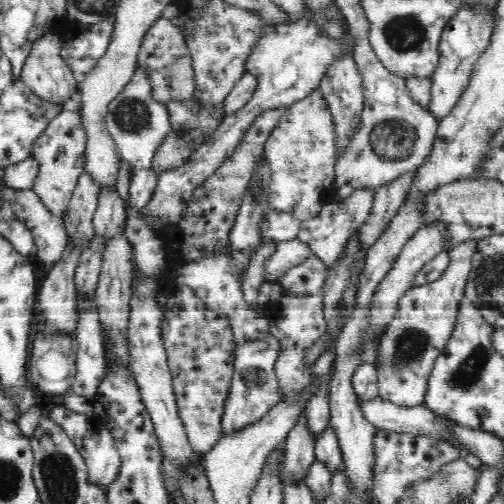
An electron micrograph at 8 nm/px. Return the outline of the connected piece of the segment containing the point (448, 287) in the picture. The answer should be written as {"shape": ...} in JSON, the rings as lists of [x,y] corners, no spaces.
{"shape":[[[470,239],[454,245],[447,251],[450,256],[448,269],[438,280],[422,287],[413,286],[398,300],[398,310],[380,337],[377,348],[379,398],[398,407],[414,408],[425,404],[430,374],[456,326],[459,300],[464,296],[478,242],[478,239]]]}

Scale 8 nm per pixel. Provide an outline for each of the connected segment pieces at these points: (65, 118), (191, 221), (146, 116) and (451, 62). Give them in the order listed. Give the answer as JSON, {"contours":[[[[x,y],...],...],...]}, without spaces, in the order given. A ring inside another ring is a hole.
{"contours":[[[[63,110],[48,124],[46,130],[34,141],[31,156],[39,164],[33,191],[54,215],[64,216],[79,176],[85,170],[87,136],[81,116]]],[[[281,106],[276,110],[266,110],[252,122],[248,132],[244,133],[240,144],[234,152],[220,165],[216,172],[209,176],[199,187],[193,190],[191,199],[177,221],[178,228],[182,232],[182,258],[188,262],[196,263],[209,254],[220,252],[229,246],[230,230],[234,226],[238,208],[242,203],[242,194],[248,188],[251,177],[256,168],[256,160],[264,152],[264,144],[268,137],[278,127],[279,121],[285,116],[287,106]]],[[[137,67],[132,80],[108,105],[109,112],[105,117],[107,130],[112,139],[114,139],[119,156],[127,160],[134,169],[150,169],[150,164],[152,164],[152,158],[154,158],[156,150],[162,146],[162,140],[166,140],[166,134],[170,134],[170,131],[173,130],[167,106],[164,103],[160,103],[160,101],[154,100],[151,90],[152,85],[150,85],[150,79],[146,75],[146,69],[144,67]]],[[[466,3],[461,10],[450,20],[447,28],[441,37],[439,51],[441,52],[440,60],[435,71],[432,73],[431,79],[431,101],[428,110],[432,115],[442,118],[449,116],[460,100],[462,93],[466,90],[470,82],[473,66],[478,58],[486,51],[492,38],[492,31],[495,24],[496,7],[487,11],[478,11]]]]}

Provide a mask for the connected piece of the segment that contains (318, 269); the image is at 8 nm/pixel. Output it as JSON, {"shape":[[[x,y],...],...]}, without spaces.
{"shape":[[[311,255],[302,264],[288,269],[276,282],[283,288],[283,294],[290,296],[321,295],[327,280],[326,265]]]}

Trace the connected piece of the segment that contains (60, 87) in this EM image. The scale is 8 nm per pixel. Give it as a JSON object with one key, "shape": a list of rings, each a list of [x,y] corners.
{"shape":[[[54,35],[36,40],[20,78],[36,96],[60,105],[76,94],[79,83],[79,77],[60,57],[62,44]]]}

